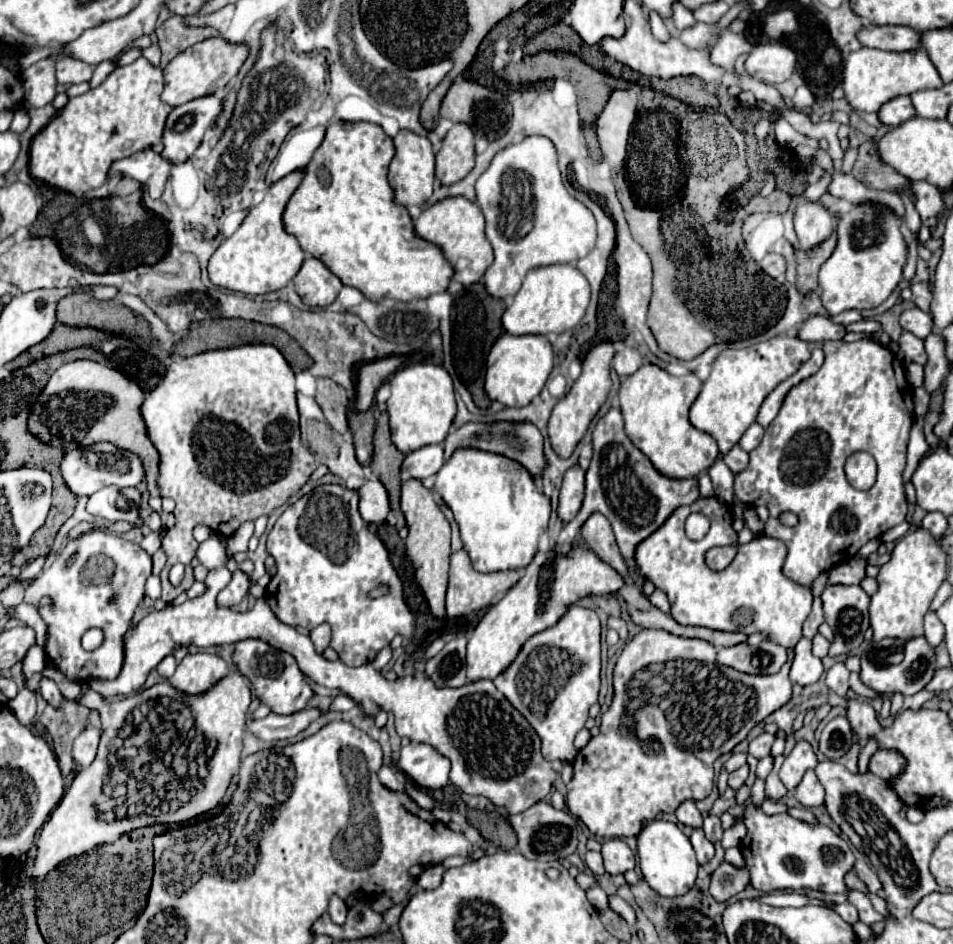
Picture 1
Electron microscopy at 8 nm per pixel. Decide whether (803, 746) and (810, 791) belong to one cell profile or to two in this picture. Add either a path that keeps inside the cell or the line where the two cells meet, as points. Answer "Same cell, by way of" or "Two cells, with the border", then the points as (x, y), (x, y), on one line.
Two cells, with the border (794, 792), (794, 790), (797, 788), (797, 785), (801, 783), (804, 774), (809, 769), (814, 770)

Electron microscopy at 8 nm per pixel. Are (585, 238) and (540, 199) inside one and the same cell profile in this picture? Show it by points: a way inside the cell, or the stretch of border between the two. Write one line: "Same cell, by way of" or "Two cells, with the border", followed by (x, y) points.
Same cell, by way of (562, 231)

